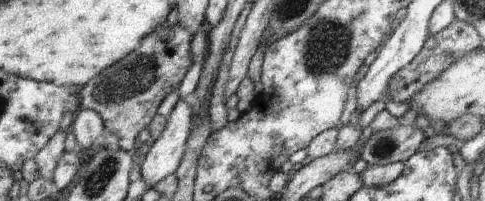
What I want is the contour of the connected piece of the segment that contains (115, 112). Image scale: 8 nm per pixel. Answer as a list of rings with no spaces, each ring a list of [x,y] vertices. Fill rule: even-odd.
[[[177,20],[171,22],[171,26],[163,28],[159,34],[149,36],[143,40],[141,48],[121,60],[119,64],[107,68],[99,76],[95,76],[85,88],[77,90],[81,98],[83,110],[95,110],[103,116],[107,132],[113,132],[119,136],[119,146],[135,156],[135,150],[139,146],[139,132],[143,128],[149,128],[151,118],[155,118],[161,102],[169,92],[179,88],[183,78],[187,76],[189,68],[195,58],[191,58],[191,40],[193,32],[187,28],[181,28]]]

